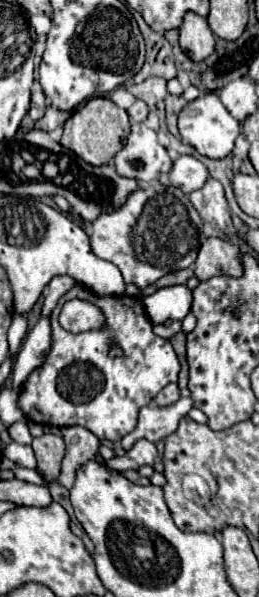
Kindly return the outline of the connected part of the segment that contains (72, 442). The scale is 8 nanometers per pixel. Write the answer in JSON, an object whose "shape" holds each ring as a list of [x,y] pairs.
{"shape":[[[65,426],[65,428],[59,428],[59,432],[61,432],[61,438],[65,438],[65,446],[67,446],[65,458],[61,462],[61,472],[57,480],[49,482],[43,478],[43,482],[71,488],[75,480],[75,472],[85,462],[95,460],[101,446],[101,438],[97,438],[91,430],[81,428],[81,426]]]}

